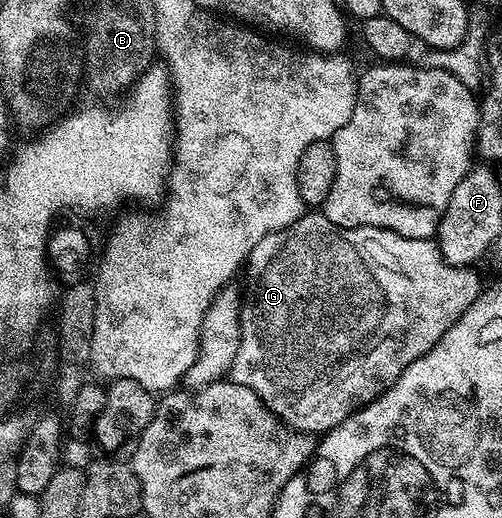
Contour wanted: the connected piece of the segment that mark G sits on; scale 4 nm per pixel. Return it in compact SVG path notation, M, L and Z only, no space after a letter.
M307 212L304 213L302 218L297 219L292 226L286 226L284 230L278 230L276 234L265 236L265 240L261 240L261 244L257 244L255 251L255 258L249 256L245 263L251 275L246 277L245 280L251 284L251 302L241 302L247 310L243 307L239 308L239 328L240 336L239 341L243 343L243 350L237 348L237 356L233 356L233 364L229 371L230 381L241 384L245 388L249 388L253 392L257 392L257 396L267 406L268 410L275 415L276 418L282 420L292 430L310 434L312 436L322 436L328 430L333 429L337 424L341 424L349 415L355 413L357 410L363 409L369 402L375 401L383 393L386 392L391 385L401 376L401 372L405 372L405 368L409 368L409 364L413 364L413 360L417 360L421 356L425 356L425 352L429 352L429 348L433 348L437 344L437 340L441 340L441 336L445 336L445 332L449 332L449 328L453 328L453 324L458 318L467 311L470 306L478 300L481 293L481 285L479 286L479 278L474 274L474 269L471 266L448 266L444 261L442 255L439 253L439 247L434 241L426 238L406 238L392 230L382 230L376 226L327 226L327 218L321 212Z

